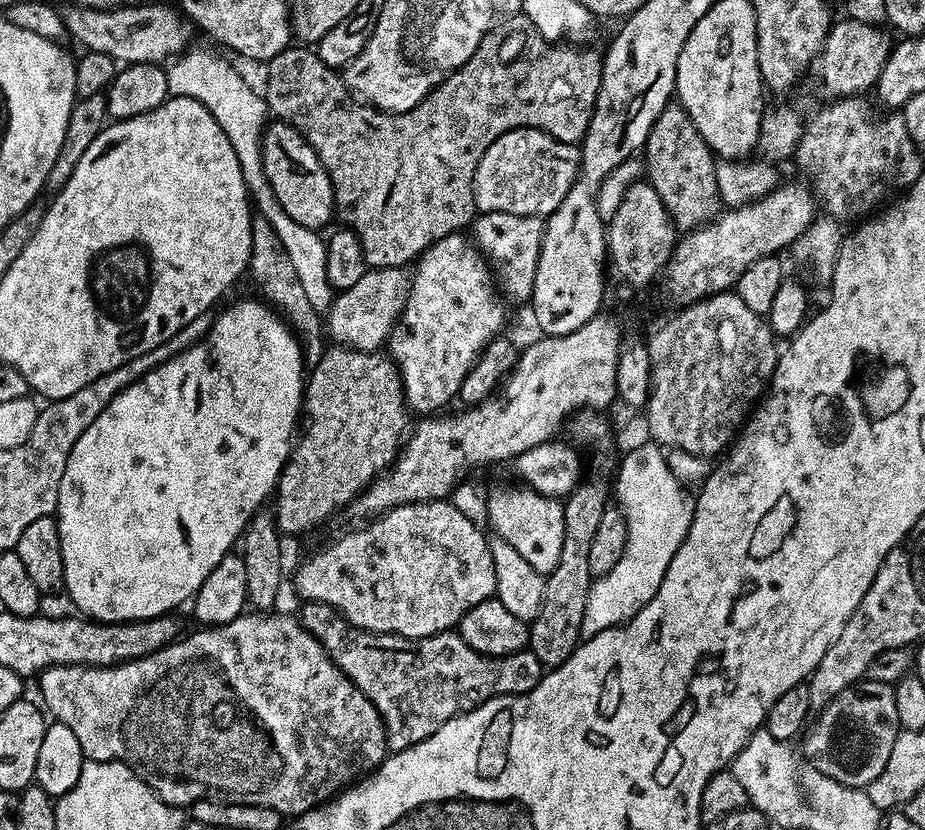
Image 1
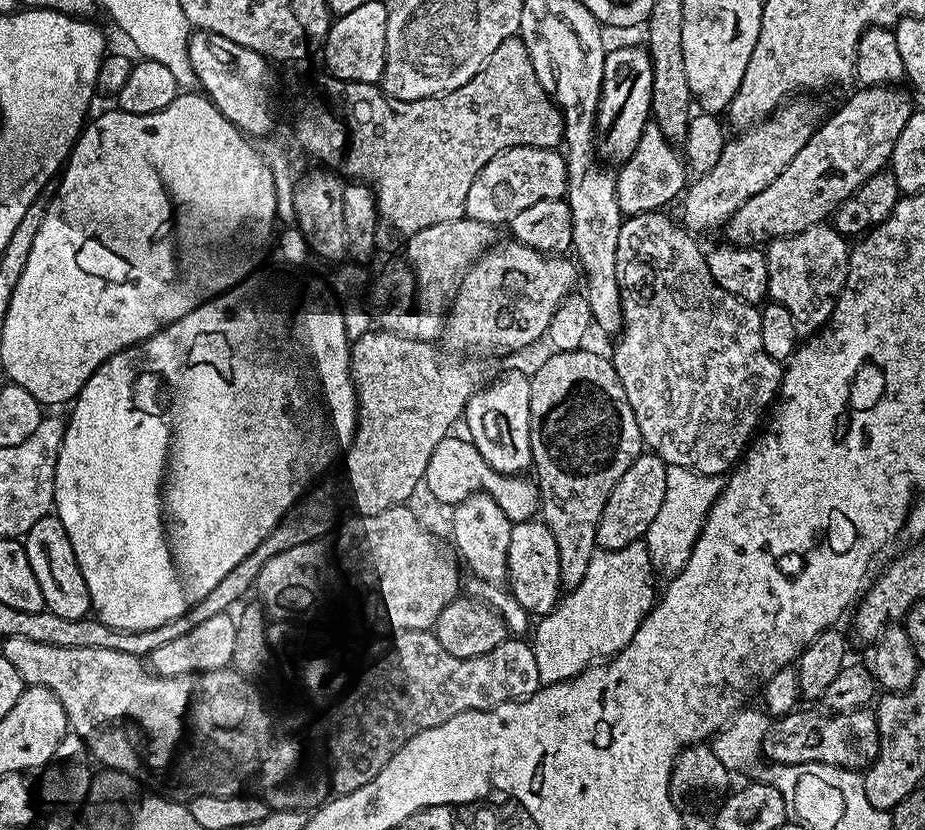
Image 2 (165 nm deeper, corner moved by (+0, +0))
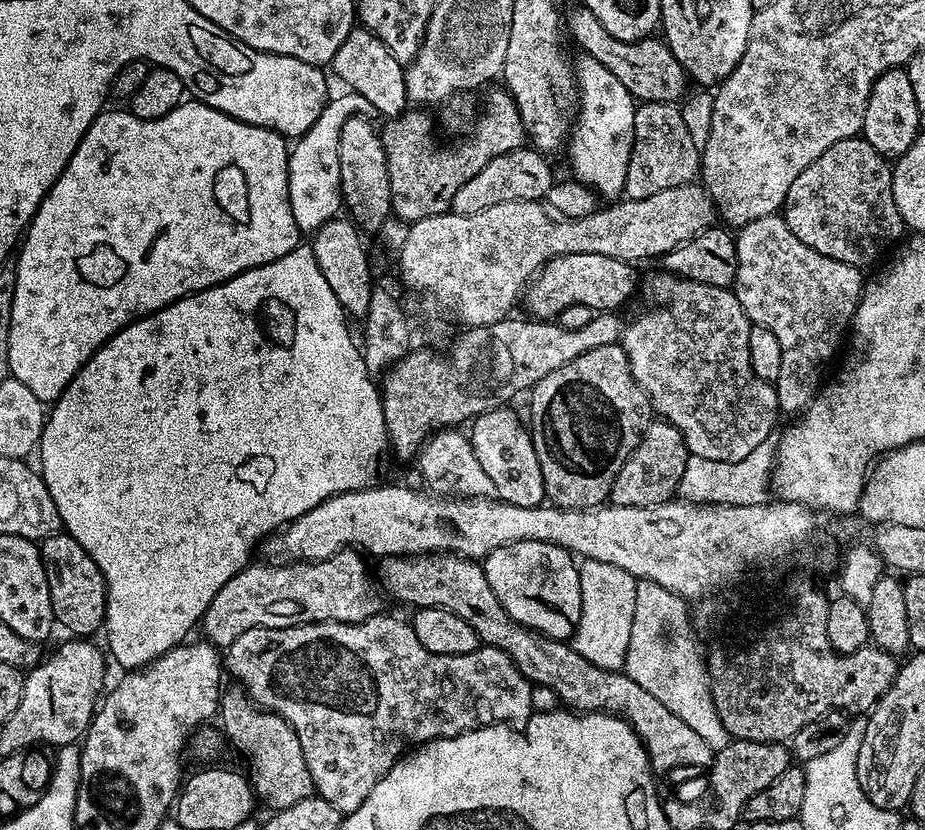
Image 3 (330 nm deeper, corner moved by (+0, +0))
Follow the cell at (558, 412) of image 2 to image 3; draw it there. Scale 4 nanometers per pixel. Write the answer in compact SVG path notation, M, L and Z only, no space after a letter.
M623 343L598 346L574 362L550 370L530 389L530 435L542 466L545 497L555 507L601 507L611 497L614 478L654 419L652 403L632 376Z

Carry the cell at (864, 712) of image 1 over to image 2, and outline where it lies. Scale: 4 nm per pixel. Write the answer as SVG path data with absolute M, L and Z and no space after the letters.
M871 707L849 712L828 714L823 720L808 712L793 710L787 716L773 719L766 730L762 749L763 759L772 764L829 764L848 768L851 772L866 770L878 758L880 731L875 711Z

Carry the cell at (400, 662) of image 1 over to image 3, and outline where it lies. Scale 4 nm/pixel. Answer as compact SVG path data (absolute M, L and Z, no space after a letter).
M377 614L360 624L299 624L293 628L251 628L238 638L226 650L226 664L232 667L232 672L237 676L252 701L261 705L277 716L286 718L290 726L298 734L298 742L302 742L302 754L306 758L306 766L312 775L312 787L315 795L337 808L342 814L358 810L362 802L376 788L376 783L384 779L392 768L409 750L430 740L441 740L447 736L457 736L475 728L483 728L485 724L507 724L509 728L522 730L527 726L528 720L534 715L532 710L533 685L516 668L516 663L502 650L487 646L478 646L470 654L457 656L443 656L428 652L422 642L418 642L418 634L414 634L411 623L407 619L399 620L396 616Z

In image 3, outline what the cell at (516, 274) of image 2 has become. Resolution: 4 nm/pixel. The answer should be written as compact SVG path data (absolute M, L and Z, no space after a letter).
M566 254L544 265L526 289L526 301L537 320L552 320L560 317L567 308L591 308L593 313L623 309L623 304L636 292L636 272L627 260L615 260L606 254Z

